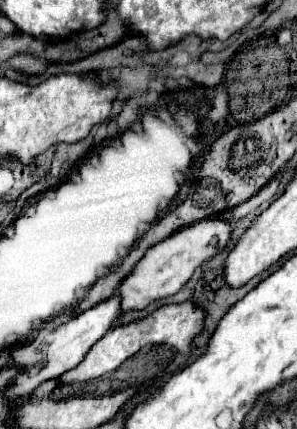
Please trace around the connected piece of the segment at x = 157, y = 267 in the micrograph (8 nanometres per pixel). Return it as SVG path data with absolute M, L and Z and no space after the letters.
M208 217L176 231L172 237L160 241L158 245L152 245L152 249L148 249L148 253L138 261L136 269L132 269L132 273L120 283L120 289L116 289L114 293L116 297L120 297L120 311L142 311L150 303L178 293L180 287L192 277L196 267L224 249L224 245L230 241L230 231L232 225L228 221Z

